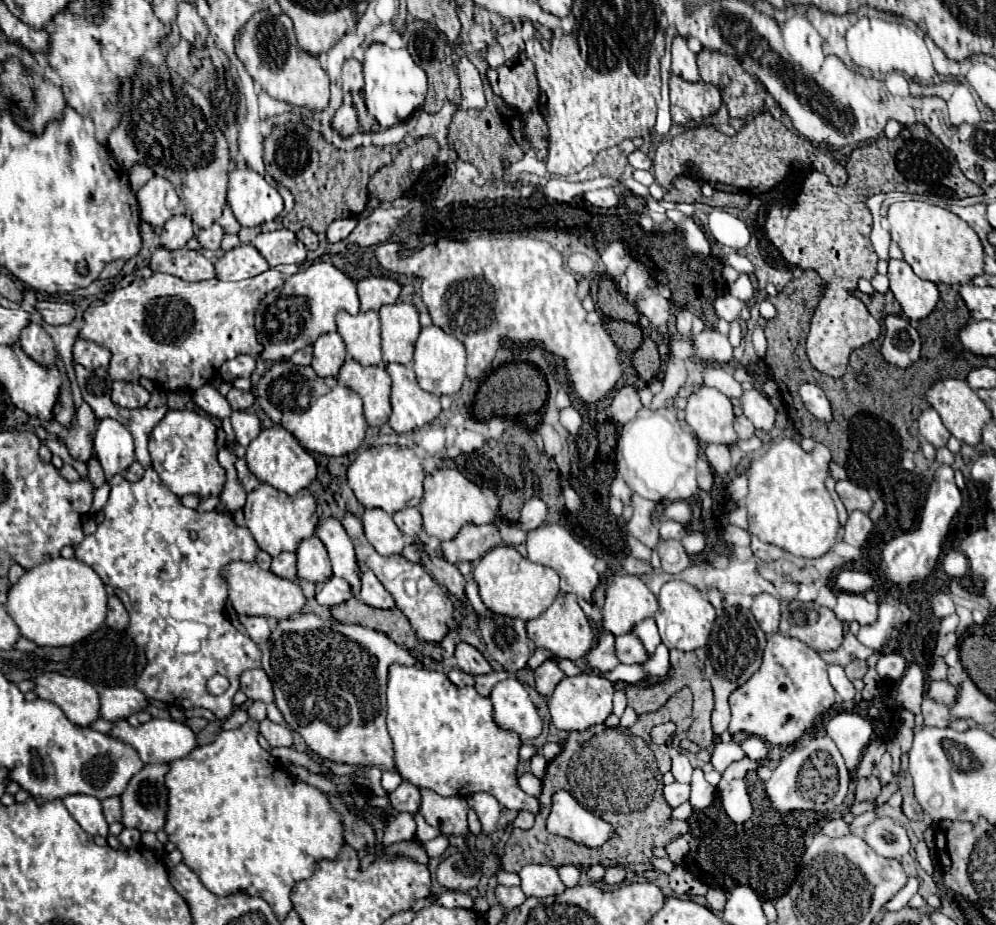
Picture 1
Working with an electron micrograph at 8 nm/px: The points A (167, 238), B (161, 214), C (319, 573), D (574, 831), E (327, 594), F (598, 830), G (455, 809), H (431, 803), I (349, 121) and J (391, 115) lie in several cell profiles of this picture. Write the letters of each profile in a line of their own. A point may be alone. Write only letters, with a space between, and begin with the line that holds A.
A
B
C
D F
E
G H
I
J

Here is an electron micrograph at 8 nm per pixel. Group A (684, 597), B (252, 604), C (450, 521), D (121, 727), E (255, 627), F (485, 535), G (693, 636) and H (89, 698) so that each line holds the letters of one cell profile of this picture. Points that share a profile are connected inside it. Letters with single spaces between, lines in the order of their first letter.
A G
B
C
D
E
F
H

